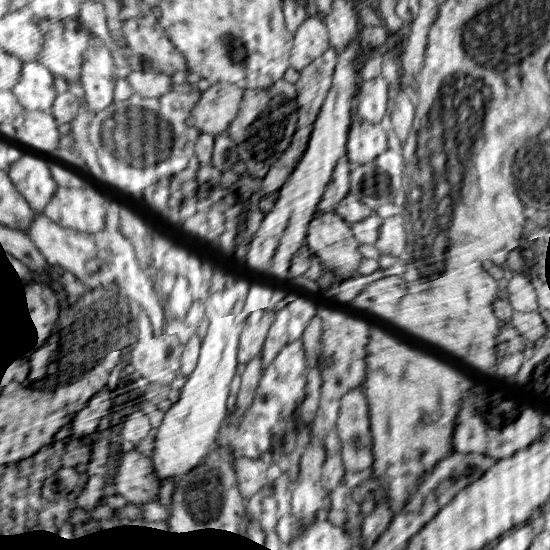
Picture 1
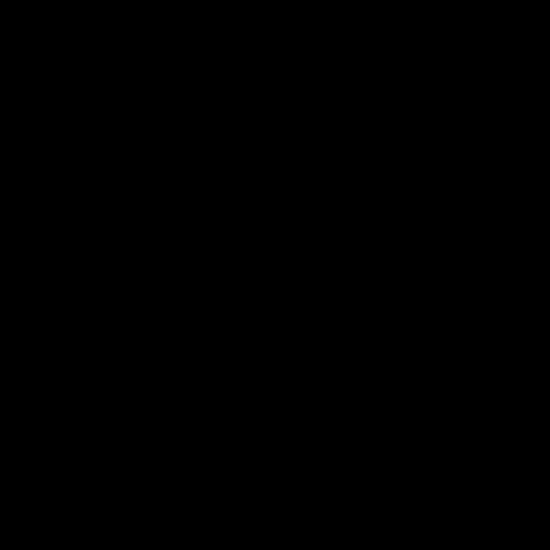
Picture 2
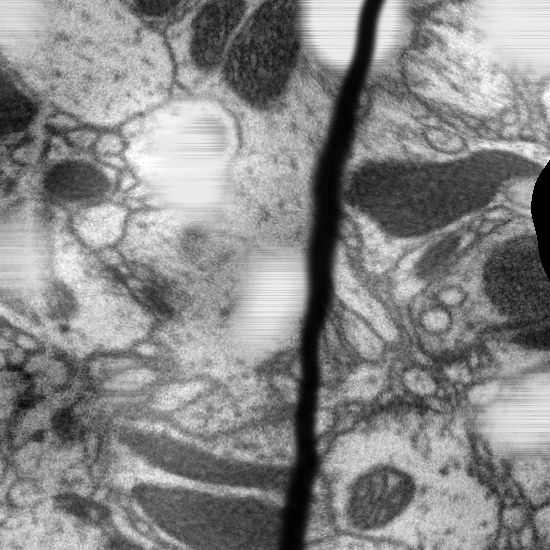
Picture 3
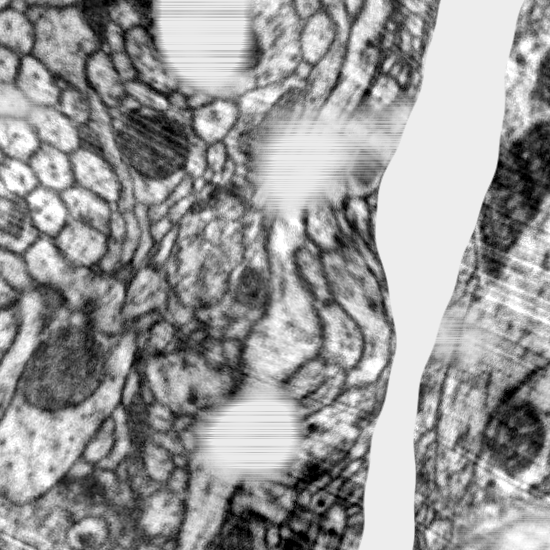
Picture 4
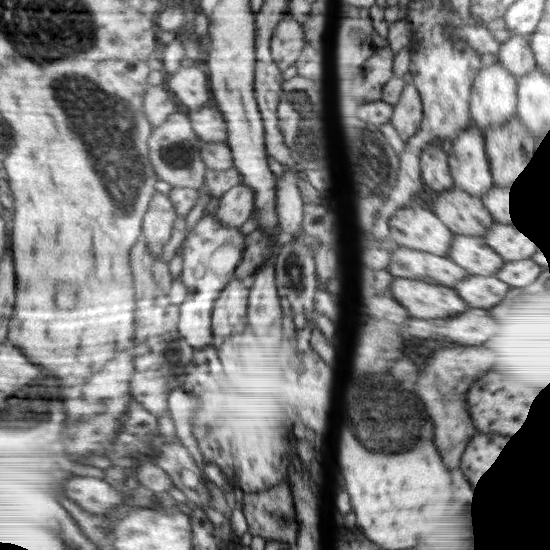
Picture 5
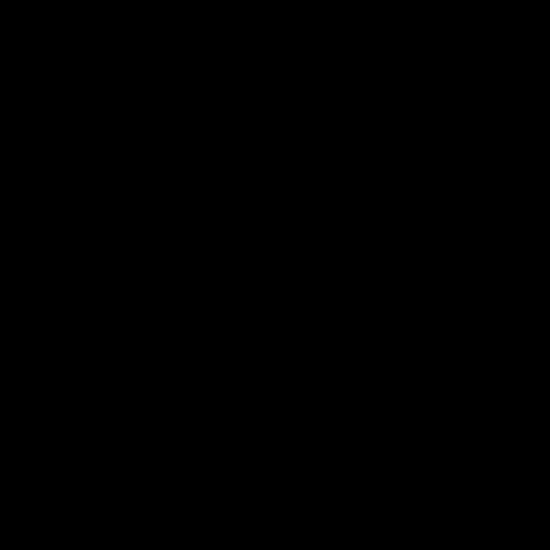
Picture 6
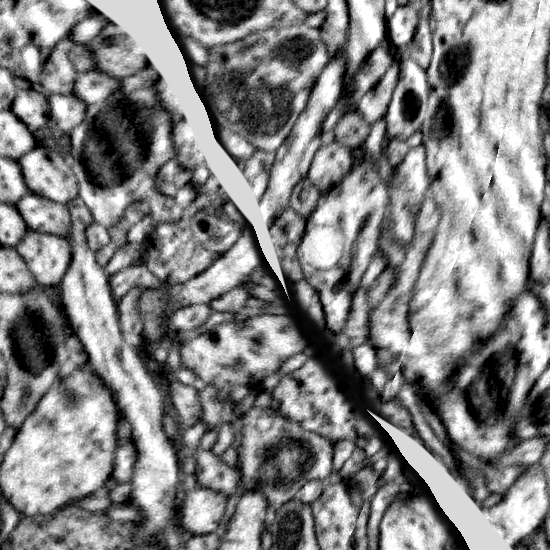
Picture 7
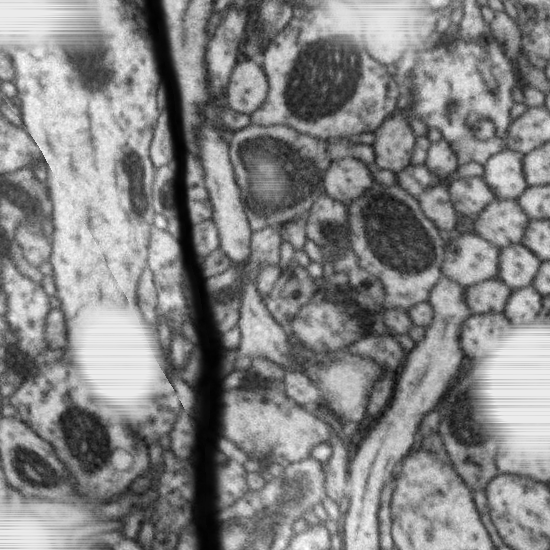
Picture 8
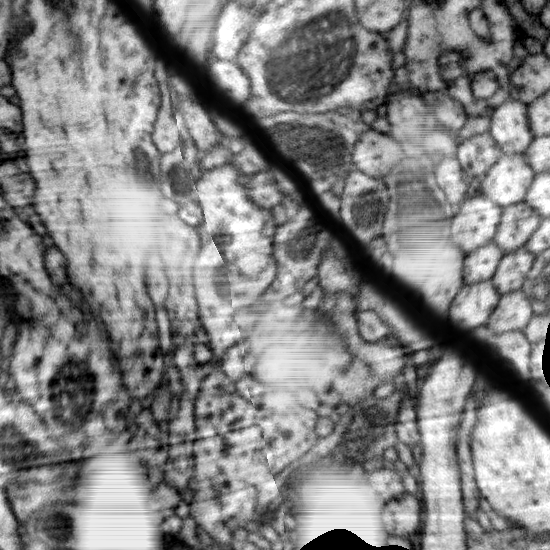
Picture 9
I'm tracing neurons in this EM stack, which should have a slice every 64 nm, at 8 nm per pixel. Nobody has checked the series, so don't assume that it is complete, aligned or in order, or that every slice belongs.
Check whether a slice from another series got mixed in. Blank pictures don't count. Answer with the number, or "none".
3

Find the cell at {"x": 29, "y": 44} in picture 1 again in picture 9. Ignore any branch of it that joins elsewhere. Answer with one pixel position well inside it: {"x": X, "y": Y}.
{"x": 537, "y": 74}

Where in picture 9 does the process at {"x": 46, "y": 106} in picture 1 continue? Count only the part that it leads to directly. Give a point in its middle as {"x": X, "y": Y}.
{"x": 508, "y": 125}

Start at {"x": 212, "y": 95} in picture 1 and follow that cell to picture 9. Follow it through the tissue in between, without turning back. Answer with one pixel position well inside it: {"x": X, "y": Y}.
{"x": 375, "y": 154}

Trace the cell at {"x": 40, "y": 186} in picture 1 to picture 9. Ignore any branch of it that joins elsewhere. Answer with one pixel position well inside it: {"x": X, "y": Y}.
{"x": 512, "y": 270}

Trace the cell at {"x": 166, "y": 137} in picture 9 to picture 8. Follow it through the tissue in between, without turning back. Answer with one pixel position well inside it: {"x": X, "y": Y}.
{"x": 161, "y": 150}

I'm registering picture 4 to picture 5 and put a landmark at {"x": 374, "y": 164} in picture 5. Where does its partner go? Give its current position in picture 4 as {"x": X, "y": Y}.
{"x": 140, "y": 143}

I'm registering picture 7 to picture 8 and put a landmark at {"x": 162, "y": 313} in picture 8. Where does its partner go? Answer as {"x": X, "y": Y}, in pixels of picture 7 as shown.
{"x": 410, "y": 249}

